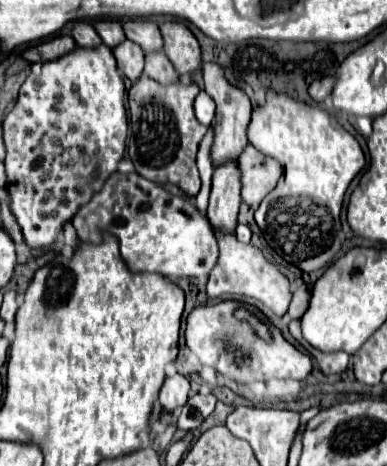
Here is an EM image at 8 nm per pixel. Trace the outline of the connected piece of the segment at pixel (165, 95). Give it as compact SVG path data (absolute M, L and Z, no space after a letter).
M146 75L128 91L132 129L132 135L128 139L128 155L136 167L136 173L156 183L176 185L188 197L194 197L200 191L196 151L208 133L208 129L196 121L192 109L198 91L200 89L194 83L160 87L156 81L148 81Z

